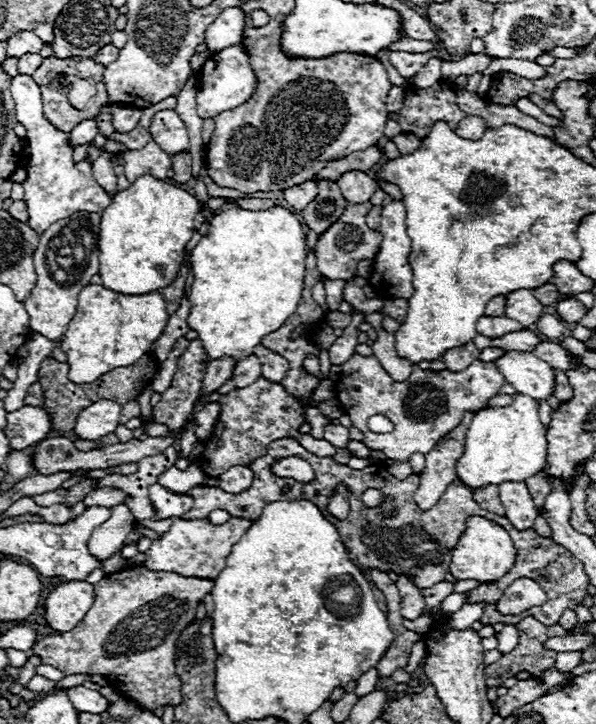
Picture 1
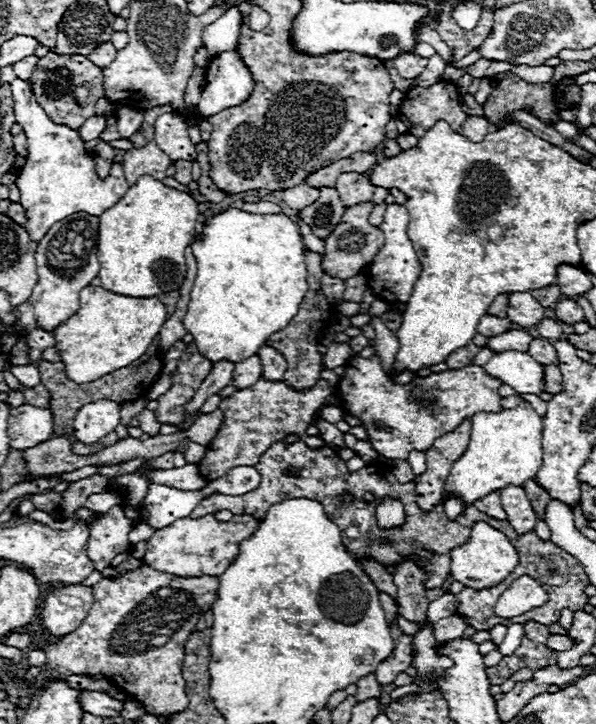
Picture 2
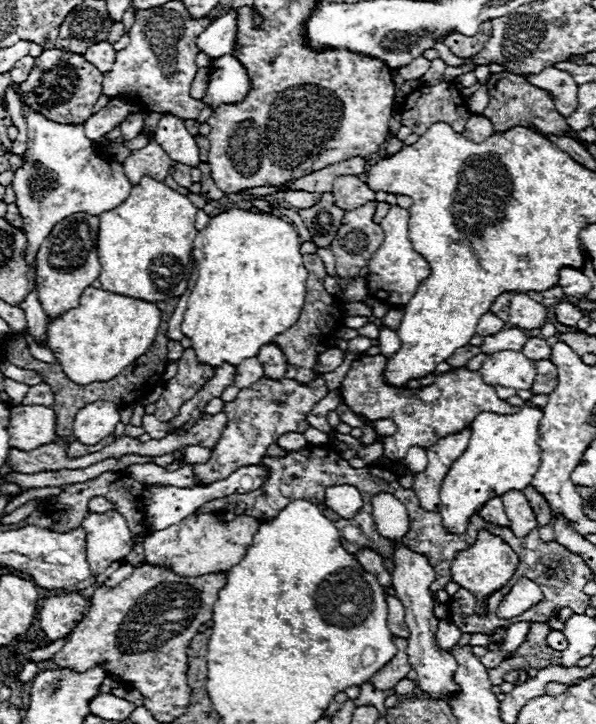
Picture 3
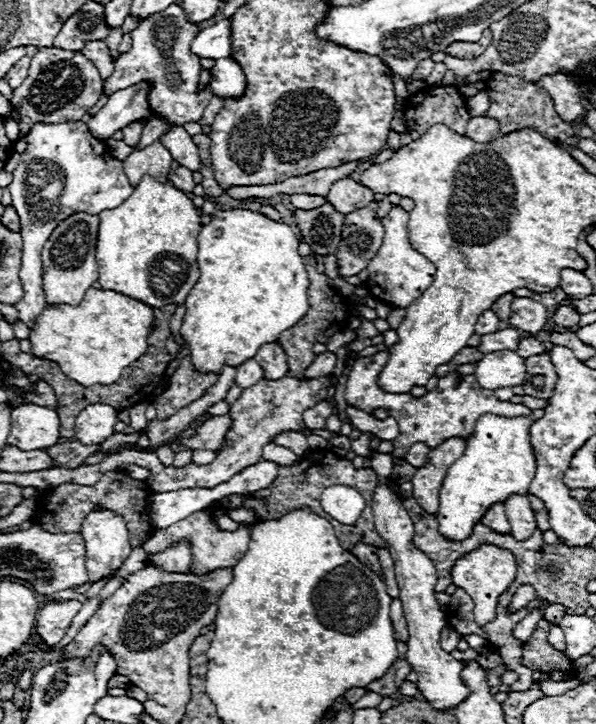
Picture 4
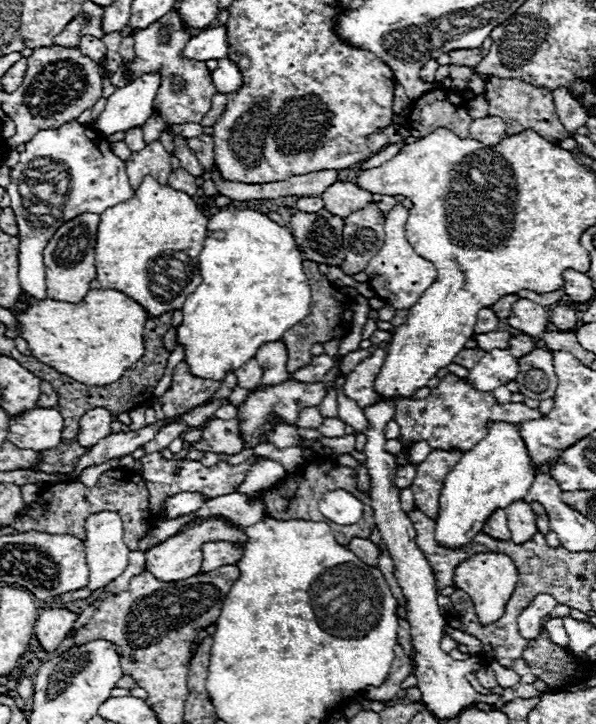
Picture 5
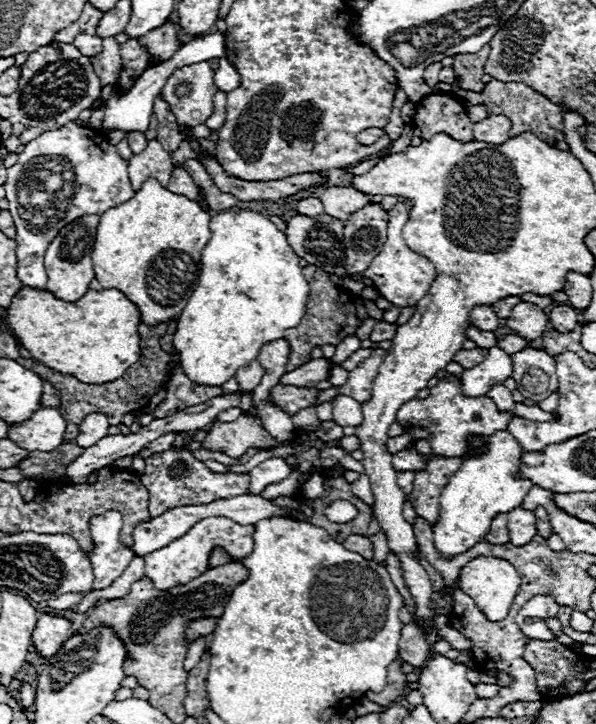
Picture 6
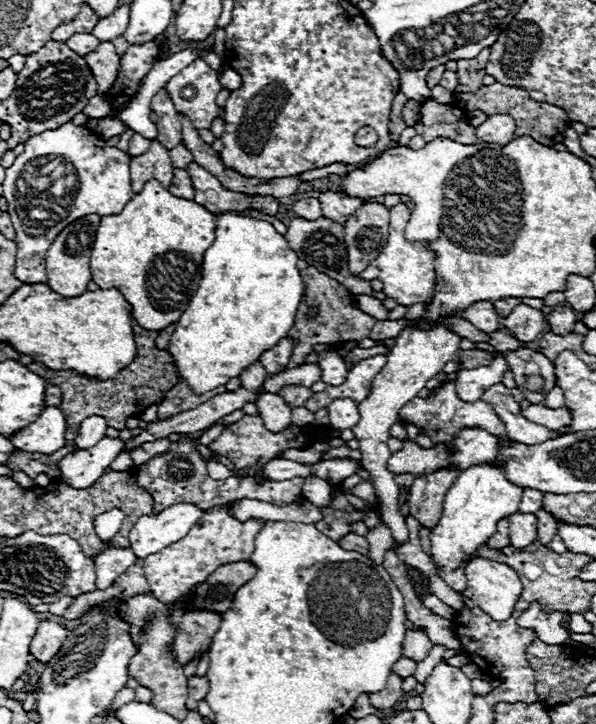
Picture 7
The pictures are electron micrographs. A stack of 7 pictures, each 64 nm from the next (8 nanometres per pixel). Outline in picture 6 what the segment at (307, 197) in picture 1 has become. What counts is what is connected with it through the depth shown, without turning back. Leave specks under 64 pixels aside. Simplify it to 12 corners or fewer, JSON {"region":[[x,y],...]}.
{"region":[[318,198],[296,202],[296,212],[314,218],[322,212]]}

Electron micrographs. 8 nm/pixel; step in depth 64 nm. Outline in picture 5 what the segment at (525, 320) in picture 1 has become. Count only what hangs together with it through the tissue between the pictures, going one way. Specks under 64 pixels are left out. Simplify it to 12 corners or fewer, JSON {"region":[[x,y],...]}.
{"region":[[520,298],[504,324],[526,336],[546,330],[544,306]]}

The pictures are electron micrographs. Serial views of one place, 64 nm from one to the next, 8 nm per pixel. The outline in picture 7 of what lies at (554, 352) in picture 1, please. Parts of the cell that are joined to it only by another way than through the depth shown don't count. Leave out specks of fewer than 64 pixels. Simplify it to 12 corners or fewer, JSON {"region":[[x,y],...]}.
{"region":[[490,332],[488,344],[500,352],[520,348],[514,336]]}

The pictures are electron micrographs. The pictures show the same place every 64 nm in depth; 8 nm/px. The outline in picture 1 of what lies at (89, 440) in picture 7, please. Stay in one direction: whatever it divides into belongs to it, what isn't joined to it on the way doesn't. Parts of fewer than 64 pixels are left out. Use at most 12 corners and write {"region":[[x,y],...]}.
{"region":[[98,400],[78,414],[74,434],[100,440],[120,424],[120,404]]}

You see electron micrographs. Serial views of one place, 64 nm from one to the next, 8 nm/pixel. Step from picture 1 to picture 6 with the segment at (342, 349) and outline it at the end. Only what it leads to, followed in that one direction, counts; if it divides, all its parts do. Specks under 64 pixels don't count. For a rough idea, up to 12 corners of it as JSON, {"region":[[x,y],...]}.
{"region":[[326,358],[286,372],[278,384],[312,388],[328,376]]}

